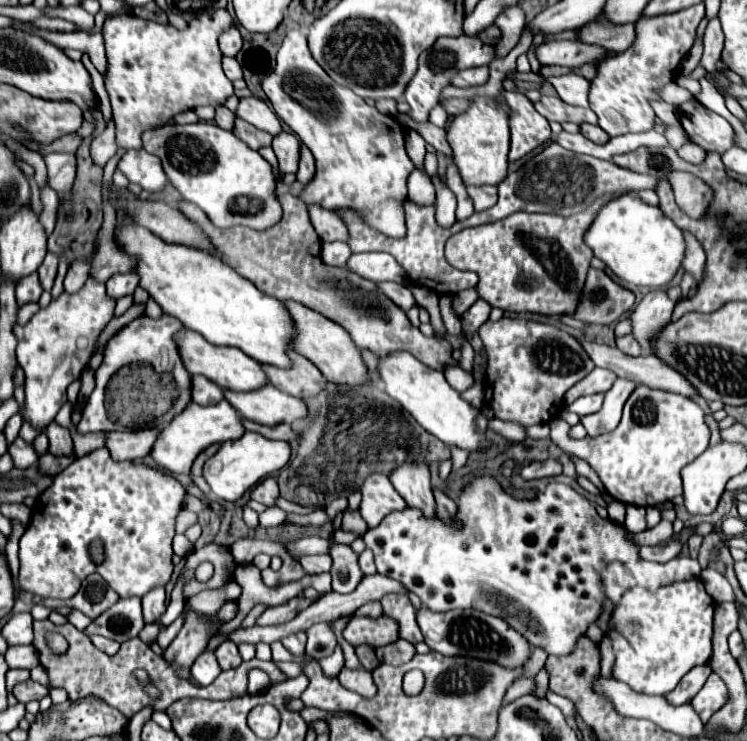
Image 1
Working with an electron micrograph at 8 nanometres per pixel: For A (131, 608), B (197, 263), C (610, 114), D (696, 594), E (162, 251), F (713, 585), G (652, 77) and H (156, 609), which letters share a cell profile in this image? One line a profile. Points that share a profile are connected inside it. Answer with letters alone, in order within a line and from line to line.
A
B E
C G
D
F
H

